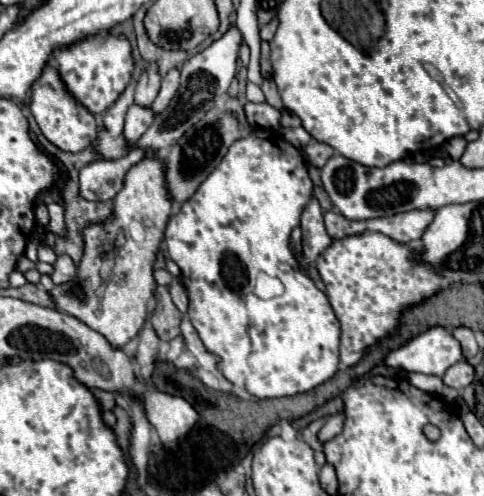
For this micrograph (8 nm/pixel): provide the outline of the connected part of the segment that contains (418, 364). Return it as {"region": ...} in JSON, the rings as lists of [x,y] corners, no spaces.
{"region":[[[430,328],[398,350],[392,350],[386,356],[386,364],[406,372],[444,376],[444,372],[462,358],[460,342],[448,330]]]}

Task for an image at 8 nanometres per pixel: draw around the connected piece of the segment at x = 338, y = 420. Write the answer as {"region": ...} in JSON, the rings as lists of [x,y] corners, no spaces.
{"region":[[[338,412],[338,414],[334,414],[334,416],[328,418],[328,422],[326,422],[324,428],[320,430],[318,438],[320,438],[322,442],[330,440],[332,436],[336,436],[336,434],[342,430],[342,426],[344,426],[344,412]]]}

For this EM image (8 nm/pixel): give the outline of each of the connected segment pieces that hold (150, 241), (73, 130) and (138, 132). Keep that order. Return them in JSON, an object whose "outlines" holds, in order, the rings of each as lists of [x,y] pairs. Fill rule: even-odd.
{"outlines":[[[[144,158],[128,170],[122,190],[112,200],[110,218],[90,222],[82,228],[84,254],[76,276],[60,286],[54,286],[50,298],[56,310],[78,318],[92,330],[104,334],[112,348],[122,348],[138,336],[146,322],[146,304],[156,288],[152,270],[154,258],[162,244],[164,230],[170,218],[172,200],[164,184],[164,164],[154,158]],[[116,274],[124,274],[122,282],[114,282]]],[[[50,62],[44,66],[42,76],[30,88],[30,112],[42,134],[60,150],[80,152],[96,138],[96,118],[90,112],[84,112],[84,108],[80,108],[80,104],[76,104],[76,100],[68,96],[68,90],[64,88],[64,84],[60,84],[60,76]]],[[[132,104],[126,112],[126,126],[124,126],[124,136],[130,144],[134,144],[152,124],[154,120],[154,112],[148,106],[140,106],[140,104]]]]}

